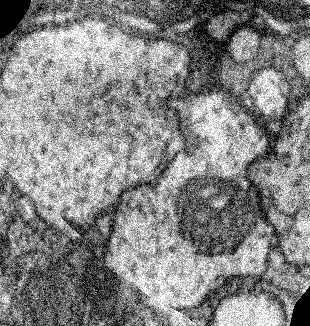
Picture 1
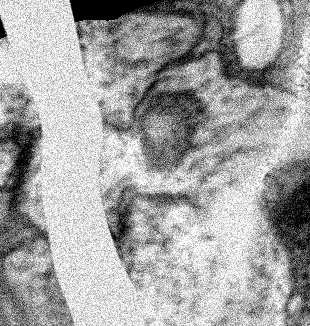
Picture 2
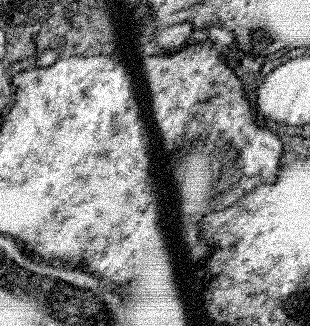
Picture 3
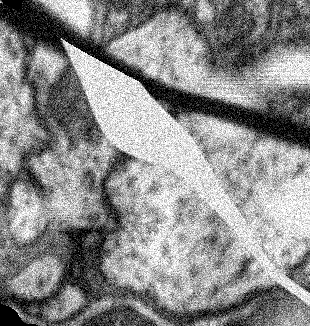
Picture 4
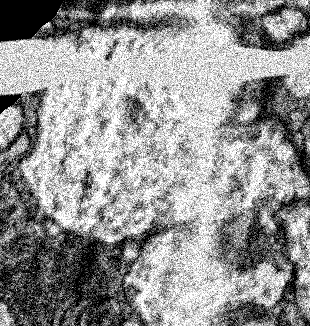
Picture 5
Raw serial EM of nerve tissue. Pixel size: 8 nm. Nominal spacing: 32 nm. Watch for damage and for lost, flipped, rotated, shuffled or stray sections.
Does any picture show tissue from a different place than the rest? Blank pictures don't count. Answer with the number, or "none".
none

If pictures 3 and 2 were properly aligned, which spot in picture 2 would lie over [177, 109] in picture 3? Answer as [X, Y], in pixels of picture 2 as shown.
[232, 150]

